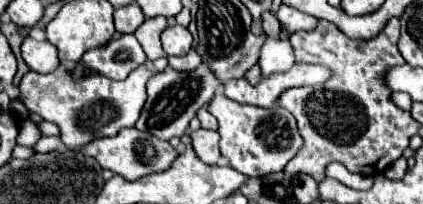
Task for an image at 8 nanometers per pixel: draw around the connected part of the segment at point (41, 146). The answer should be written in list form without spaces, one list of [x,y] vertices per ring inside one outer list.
[[[46,136],[46,138],[40,138],[38,144],[34,146],[36,152],[52,152],[52,150],[58,150],[58,148],[62,148],[60,136]]]

